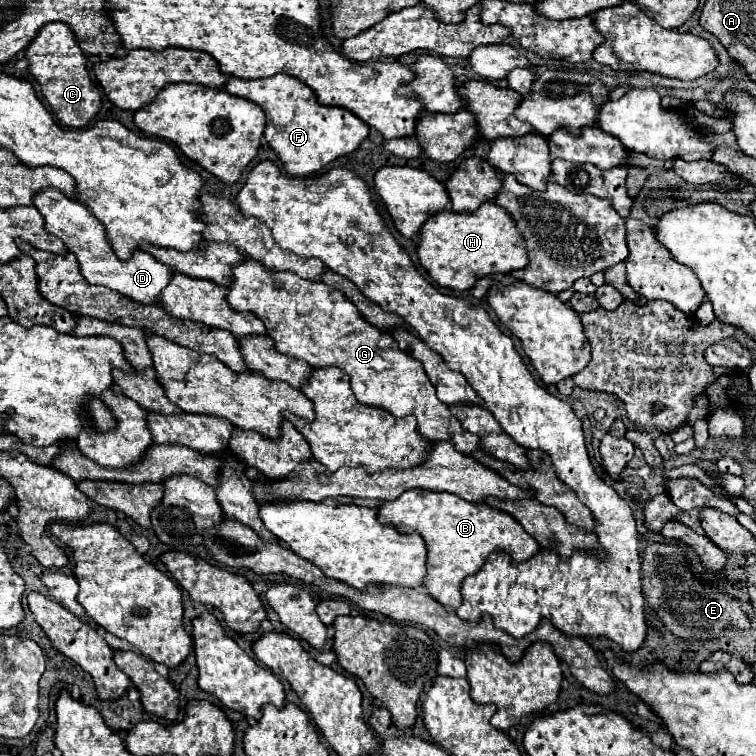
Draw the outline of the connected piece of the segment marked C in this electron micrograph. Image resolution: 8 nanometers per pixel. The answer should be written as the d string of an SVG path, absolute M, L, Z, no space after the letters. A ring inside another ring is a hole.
M62 22L44 24L38 30L34 42L28 44L28 48L24 50L24 58L30 62L28 70L42 86L42 96L48 100L60 124L68 128L88 126L92 118L98 114L102 100L98 88L94 88L94 82L90 80L90 74L86 70L86 56L76 44L72 30Z

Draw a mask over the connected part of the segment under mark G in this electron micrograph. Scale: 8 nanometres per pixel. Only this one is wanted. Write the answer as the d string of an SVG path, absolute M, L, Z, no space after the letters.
M252 258L244 260L232 272L234 272L234 280L232 280L230 292L228 292L230 306L236 312L256 314L266 324L268 336L274 340L278 352L282 352L290 358L296 358L296 360L304 360L312 368L328 368L328 366L340 368L342 372L346 372L350 376L352 392L358 398L358 402L368 404L368 406L380 406L380 408L388 410L390 414L394 414L396 418L414 414L418 420L418 434L428 442L448 442L450 440L456 446L456 450L460 450L462 454L472 454L472 452L480 450L480 438L476 438L472 432L466 432L460 426L460 422L452 416L450 408L438 400L436 390L434 390L432 382L426 378L422 364L416 362L414 358L408 358L408 354L404 354L398 348L398 344L390 332L384 332L384 330L372 326L370 322L364 322L364 316L356 310L356 306L352 306L352 302L348 302L348 298L344 298L344 294L340 294L340 290L336 290L324 282L304 280L304 278L296 276L294 272L272 272Z

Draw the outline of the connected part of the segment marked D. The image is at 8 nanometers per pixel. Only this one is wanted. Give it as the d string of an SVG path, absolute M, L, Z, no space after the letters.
M48 188L38 192L34 198L34 206L44 216L48 232L58 236L66 244L66 248L76 254L80 262L80 272L90 284L106 286L140 304L160 304L160 294L172 280L174 270L156 262L156 258L152 258L148 252L142 252L142 250L136 250L128 262L122 262L120 258L116 258L112 246L106 242L106 230L102 222L94 218L94 214L90 214L90 210L82 202L66 198L60 190Z

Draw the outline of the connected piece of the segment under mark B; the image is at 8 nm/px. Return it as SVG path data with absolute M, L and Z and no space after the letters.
M406 490L400 498L384 502L378 508L380 522L392 522L400 532L418 532L428 546L428 574L424 578L424 588L442 606L456 610L462 602L462 582L466 576L476 574L492 552L510 554L512 562L526 562L536 552L540 544L510 516L486 504L464 502L456 494L434 492L434 490Z

